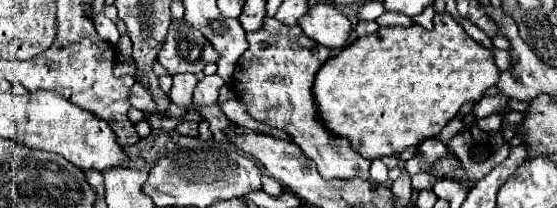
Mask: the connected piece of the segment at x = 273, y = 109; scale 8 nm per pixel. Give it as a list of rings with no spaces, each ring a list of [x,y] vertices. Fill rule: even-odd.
[[[265,18],[265,24],[247,34],[249,48],[239,58],[235,68],[233,90],[247,106],[247,112],[273,128],[291,136],[291,140],[317,164],[323,178],[369,178],[369,160],[351,148],[349,140],[331,134],[321,122],[319,108],[313,96],[313,82],[331,50],[313,42],[301,32],[299,26],[281,24],[275,18]]]

